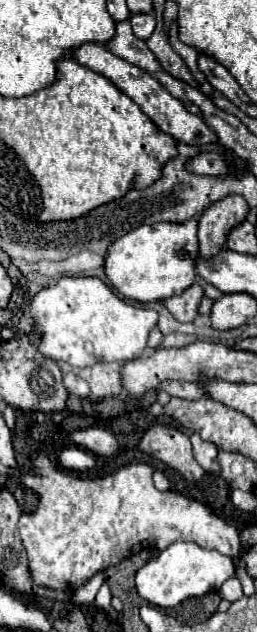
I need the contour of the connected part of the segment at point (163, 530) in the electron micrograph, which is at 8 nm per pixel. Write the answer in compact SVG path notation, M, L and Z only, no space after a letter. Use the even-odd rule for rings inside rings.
M41 454L33 462L33 466L33 474L21 474L21 482L39 494L39 506L35 512L21 514L17 528L27 550L31 580L37 586L73 592L83 586L83 582L87 582L93 574L115 566L121 560L139 554L141 550L165 550L167 546L171 546L171 542L195 542L203 548L217 550L231 558L239 556L239 532L223 518L211 514L201 502L189 500L177 492L159 492L153 486L153 468L149 464L129 464L115 474L89 481L57 470L47 454Z

